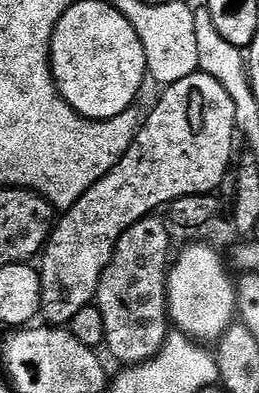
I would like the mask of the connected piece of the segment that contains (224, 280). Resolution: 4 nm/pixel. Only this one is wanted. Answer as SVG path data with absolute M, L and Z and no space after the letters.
M192 243L177 259L175 256L168 273L168 318L171 326L191 340L219 340L237 318L237 284L231 277L225 256L223 259L214 248L204 243Z

